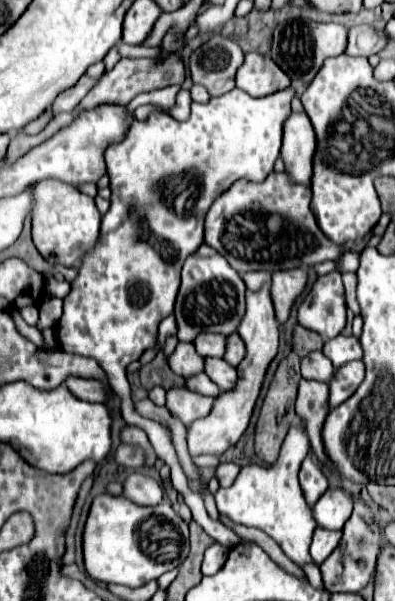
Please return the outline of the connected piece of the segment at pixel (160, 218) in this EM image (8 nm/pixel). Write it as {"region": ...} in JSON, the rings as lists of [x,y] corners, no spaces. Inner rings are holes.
{"region":[[[233,89],[221,97],[213,97],[209,103],[205,105],[199,105],[199,103],[193,103],[191,105],[191,115],[187,121],[175,121],[173,117],[165,115],[165,113],[151,113],[147,117],[147,121],[133,121],[131,127],[129,127],[129,133],[127,137],[121,141],[121,143],[115,143],[115,145],[109,145],[105,149],[105,163],[107,163],[107,173],[109,173],[109,179],[111,179],[111,207],[109,211],[103,215],[103,221],[101,221],[101,233],[99,233],[99,241],[97,241],[97,247],[91,251],[91,255],[85,255],[81,267],[79,267],[79,273],[75,277],[75,281],[71,283],[71,293],[63,299],[63,317],[59,321],[59,327],[57,327],[57,339],[58,343],[61,343],[59,347],[67,353],[75,353],[75,355],[83,355],[83,357],[89,357],[89,359],[95,359],[99,363],[99,367],[103,367],[105,375],[109,375],[109,383],[111,383],[111,389],[115,395],[121,397],[121,413],[123,413],[123,419],[143,419],[137,415],[135,411],[135,405],[133,401],[129,399],[129,383],[127,383],[127,365],[137,361],[143,351],[151,349],[157,341],[157,327],[161,323],[161,319],[165,319],[167,315],[173,313],[173,303],[175,303],[175,295],[177,295],[177,289],[179,289],[179,273],[181,273],[181,267],[185,263],[185,259],[189,255],[193,255],[197,251],[197,247],[203,243],[203,219],[205,219],[205,213],[209,211],[211,203],[223,193],[227,191],[237,179],[243,179],[247,177],[249,181],[263,181],[275,167],[275,161],[279,159],[281,155],[282,135],[283,135],[283,121],[289,117],[291,113],[291,99],[293,99],[293,89],[283,89],[283,91],[277,91],[273,95],[267,95],[267,97],[251,97],[247,95],[245,91],[241,89]]]}

